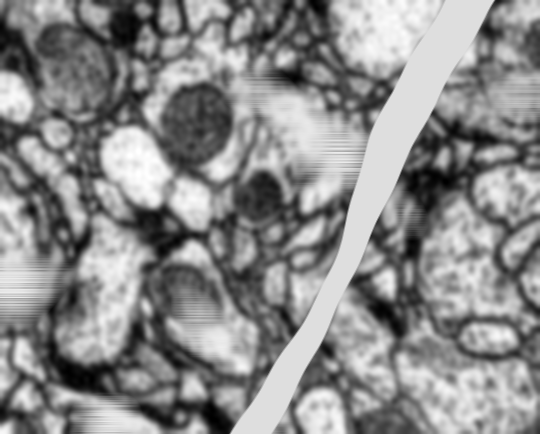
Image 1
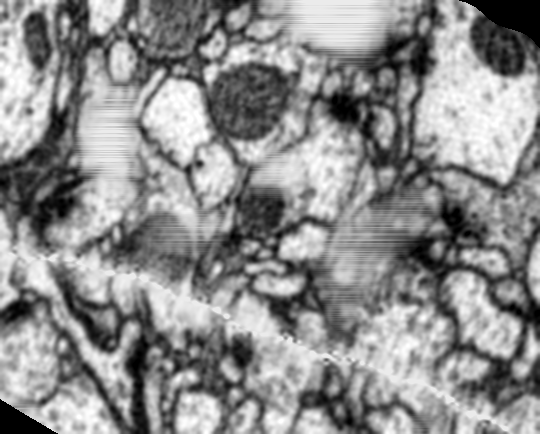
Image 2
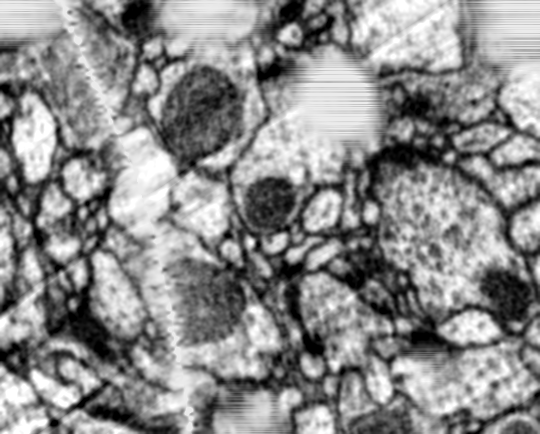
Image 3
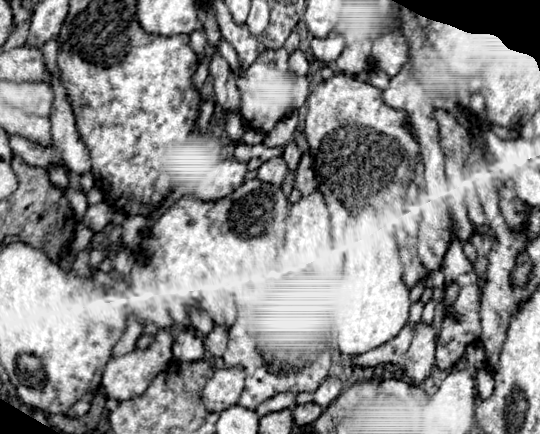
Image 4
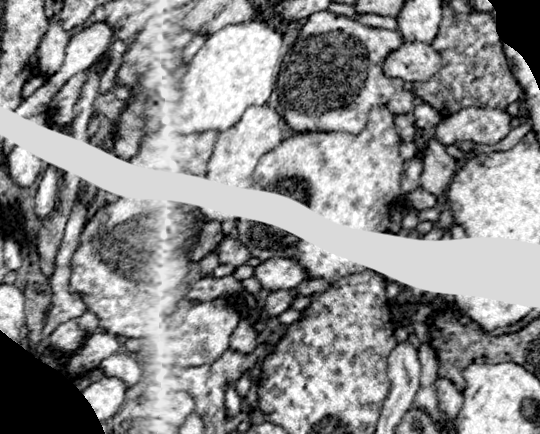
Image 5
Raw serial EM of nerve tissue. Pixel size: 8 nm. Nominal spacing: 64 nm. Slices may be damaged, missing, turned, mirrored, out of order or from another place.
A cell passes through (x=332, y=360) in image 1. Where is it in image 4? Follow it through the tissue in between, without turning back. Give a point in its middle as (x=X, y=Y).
(x=297, y=64)

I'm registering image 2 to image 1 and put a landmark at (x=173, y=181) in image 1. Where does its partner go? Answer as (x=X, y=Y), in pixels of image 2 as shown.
(x=207, y=141)

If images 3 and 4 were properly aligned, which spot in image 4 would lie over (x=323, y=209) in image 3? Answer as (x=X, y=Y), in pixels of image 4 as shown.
(x=212, y=188)

